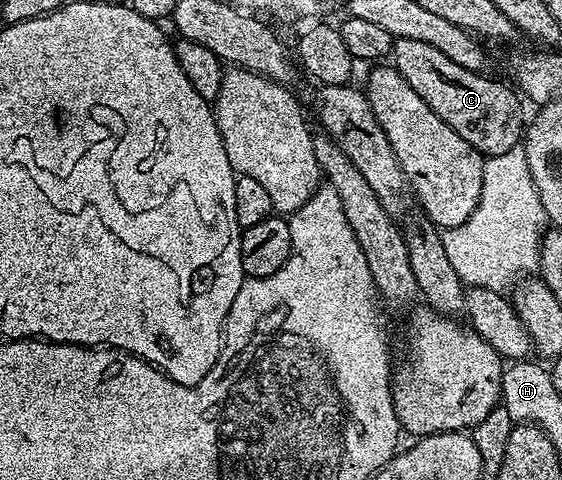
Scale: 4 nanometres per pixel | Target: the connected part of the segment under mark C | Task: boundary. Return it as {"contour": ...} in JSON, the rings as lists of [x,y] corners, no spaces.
{"contour":[[[412,38],[394,41],[393,66],[413,86],[421,102],[484,157],[505,156],[520,147],[525,136],[525,119],[519,105],[520,93],[510,83],[502,84],[499,80],[490,80],[487,74],[457,66],[435,46]]]}

